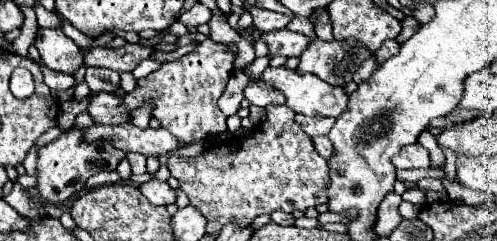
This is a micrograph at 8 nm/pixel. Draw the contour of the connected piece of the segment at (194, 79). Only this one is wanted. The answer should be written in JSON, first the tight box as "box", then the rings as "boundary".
{"box":[124,39,234,145],"boundary":[[[212,39],[202,41],[192,53],[162,63],[162,67],[144,79],[138,79],[138,87],[124,95],[124,109],[134,111],[136,107],[152,101],[154,117],[164,129],[168,129],[182,145],[206,139],[214,133],[226,131],[226,115],[218,109],[218,99],[226,89],[230,75],[234,73],[234,53],[226,45]]]}

